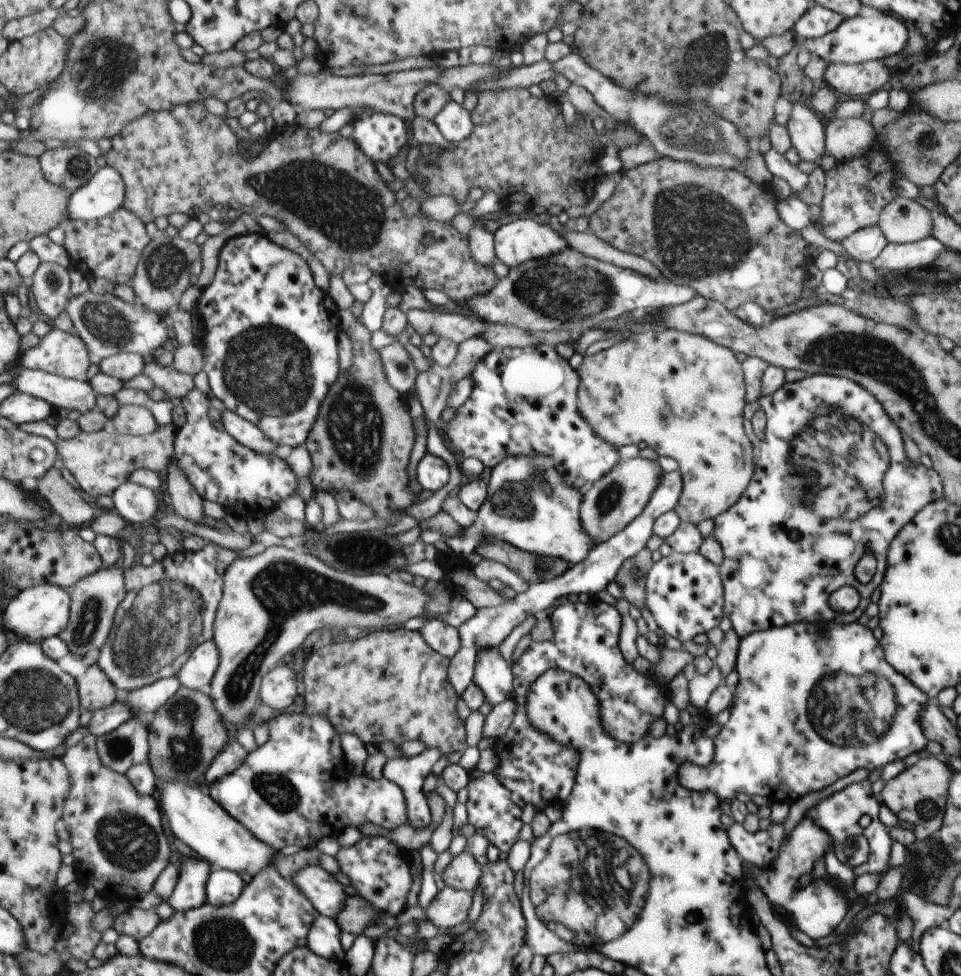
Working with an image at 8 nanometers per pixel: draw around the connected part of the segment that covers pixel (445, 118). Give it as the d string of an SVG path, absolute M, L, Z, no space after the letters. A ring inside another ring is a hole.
M447 100L447 104L432 118L438 132L447 142L459 142L471 132L472 122L470 113L453 100Z

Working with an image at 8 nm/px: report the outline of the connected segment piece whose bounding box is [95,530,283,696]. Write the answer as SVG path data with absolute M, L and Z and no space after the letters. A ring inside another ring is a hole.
M265 530L262 535L254 538L252 544L243 550L230 550L210 543L198 551L181 551L167 554L161 561L154 561L151 566L133 564L124 571L125 584L128 591L123 603L117 610L115 626L105 646L99 650L95 663L112 679L120 695L128 694L149 686L158 680L179 676L185 668L187 660L193 656L197 647L214 640L216 635L216 618L223 600L225 574L227 568L237 558L251 558L263 554L267 548L279 546L283 540Z

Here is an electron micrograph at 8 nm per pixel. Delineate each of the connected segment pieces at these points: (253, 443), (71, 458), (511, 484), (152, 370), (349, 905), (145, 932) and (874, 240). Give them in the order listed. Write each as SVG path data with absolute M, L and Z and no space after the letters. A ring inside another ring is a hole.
M225 407L225 410L222 411L221 421L225 430L237 442L241 442L247 448L253 448L259 454L272 454L278 446L271 438L265 436L258 424L253 424L237 412L229 410L229 408Z
M173 423L159 425L157 432L147 436L122 435L111 432L108 428L99 432L82 430L73 440L59 438L56 446L64 465L64 472L89 496L104 499L106 496L112 497L117 488L129 482L135 470L149 469L159 472L167 481L169 464L176 454L177 433L178 428Z
M517 454L515 458L507 456L491 469L485 500L476 510L471 526L462 528L461 534L449 538L435 530L421 530L419 539L431 545L445 542L460 561L474 552L481 540L497 538L519 550L563 560L569 567L581 564L595 546L589 534L581 528L580 508L584 497L579 490L565 486L567 482L561 482L561 476L557 476L557 470L551 466L553 460L547 460L541 454L533 454L531 460ZM533 474L537 474L537 480Z
M148 361L143 374L152 379L169 397L182 399L195 390L193 376L177 370L173 365L161 366L157 361Z
M347 895L345 908L343 908L343 912L339 912L336 921L342 931L348 932L354 937L361 936L369 924L378 923L375 920L375 910L358 895Z
M132 906L128 912L123 912L116 918L113 926L119 936L131 936L139 944L147 938L162 921L156 909L145 910Z
M877 225L861 228L840 242L843 250L857 262L871 262L887 244Z

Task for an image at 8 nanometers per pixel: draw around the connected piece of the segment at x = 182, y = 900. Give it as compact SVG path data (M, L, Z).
M184 858L175 892L168 900L177 913L195 910L208 902L206 888L213 869L203 858Z

